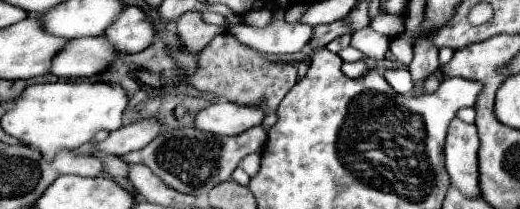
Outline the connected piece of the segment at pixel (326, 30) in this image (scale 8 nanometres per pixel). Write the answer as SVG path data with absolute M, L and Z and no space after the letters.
M339 19L339 21L333 21L329 25L317 25L315 33L313 33L313 39L309 43L309 49L325 47L327 43L331 43L333 39L337 39L341 35L353 35L353 29L349 29L347 19Z

